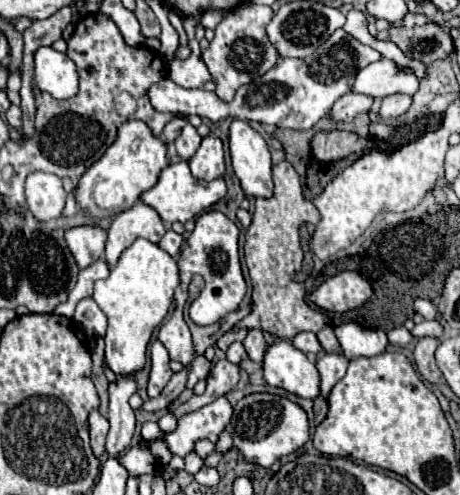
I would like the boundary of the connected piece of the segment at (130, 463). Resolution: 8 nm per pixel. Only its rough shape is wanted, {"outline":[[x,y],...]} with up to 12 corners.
{"outline":[[138,444],[120,456],[130,474],[152,472],[156,460]]}

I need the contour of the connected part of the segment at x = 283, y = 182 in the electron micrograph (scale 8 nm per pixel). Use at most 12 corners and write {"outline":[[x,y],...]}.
{"outline":[[290,162],[274,166],[274,196],[258,198],[244,256],[252,312],[238,328],[282,340],[328,324],[294,282],[298,226],[320,221]]}

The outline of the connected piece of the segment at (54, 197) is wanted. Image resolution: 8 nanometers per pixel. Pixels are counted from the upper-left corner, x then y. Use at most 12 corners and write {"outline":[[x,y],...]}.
{"outline":[[56,174],[26,176],[26,204],[38,222],[62,214],[66,192]]}

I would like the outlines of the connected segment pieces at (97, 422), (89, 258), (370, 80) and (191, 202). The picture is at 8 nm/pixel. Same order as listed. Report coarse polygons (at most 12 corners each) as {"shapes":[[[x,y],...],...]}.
{"shapes":[[[94,410],[90,442],[96,458],[104,454],[108,420]],[[94,226],[66,232],[80,270],[104,254],[106,232]],[[382,56],[352,90],[374,98],[414,96],[420,80]],[[180,160],[142,194],[166,224],[186,222],[226,196],[224,178],[192,176]]]}

